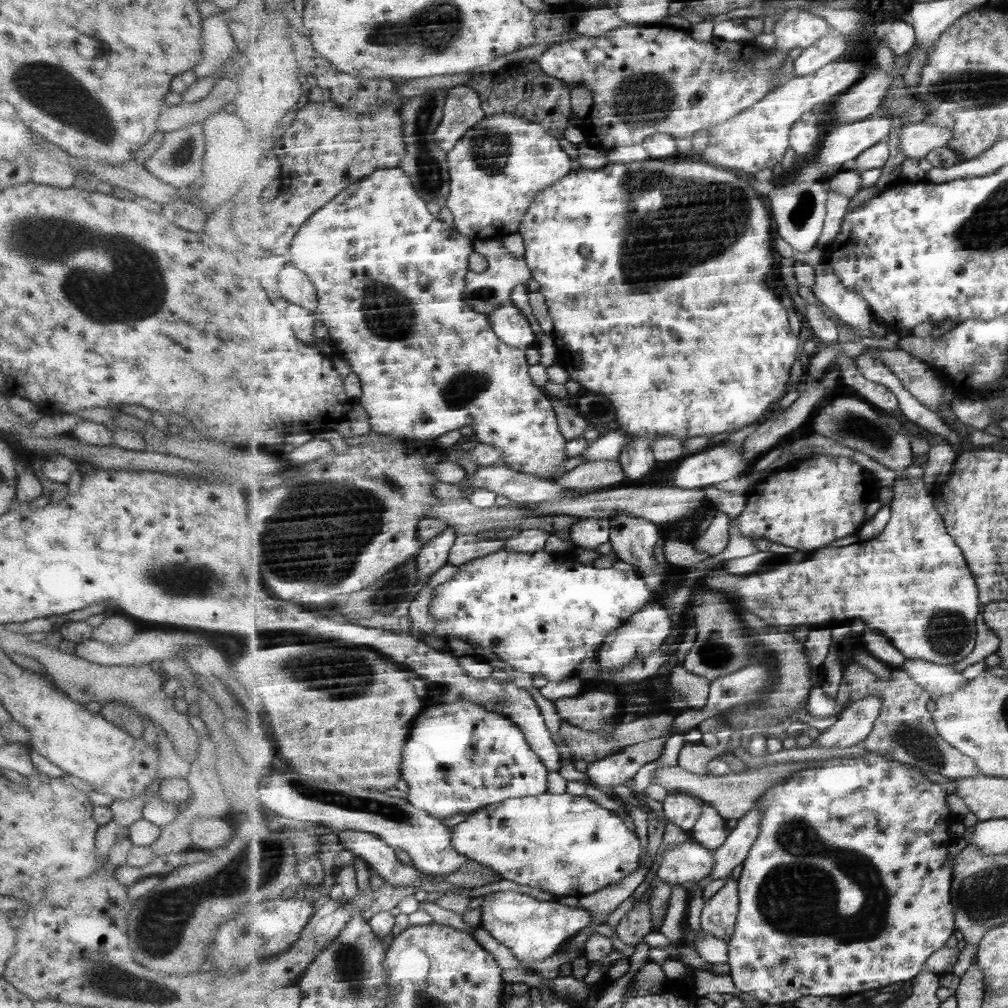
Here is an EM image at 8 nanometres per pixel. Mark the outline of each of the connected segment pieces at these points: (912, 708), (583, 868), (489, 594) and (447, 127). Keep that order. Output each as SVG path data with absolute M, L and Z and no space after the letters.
M858 663L850 664L844 670L850 689L848 704L864 700L871 695L885 699L873 732L864 741L863 748L870 752L892 754L892 758L899 762L908 763L925 771L937 772L951 780L981 775L980 767L969 755L963 754L949 741L941 738L937 732L934 714L927 710L927 704L933 698L931 693L919 686L905 670L896 668L890 668L890 670L894 672L894 677L887 682Z
M541 794L535 797L511 798L496 805L490 805L466 816L463 822L453 827L453 844L462 855L492 868L505 880L524 884L534 890L548 891L557 898L561 896L589 896L607 886L613 886L633 874L641 862L641 840L625 826L621 818L595 804L585 795Z
M502 548L459 565L457 572L434 590L430 609L447 640L458 638L485 651L492 650L492 658L512 669L558 682L573 678L575 668L583 660L595 658L609 633L621 628L655 598L649 584L634 569L623 571L582 564L571 553L511 552Z
M457 86L449 90L444 108L444 119L437 129L440 147L450 153L459 141L486 117L479 94L469 86Z

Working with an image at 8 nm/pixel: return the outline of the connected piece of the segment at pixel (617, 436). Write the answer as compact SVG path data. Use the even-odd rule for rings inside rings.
M620 428L601 434L588 446L584 454L581 454L586 458L583 463L619 459L623 447L629 442L630 436Z

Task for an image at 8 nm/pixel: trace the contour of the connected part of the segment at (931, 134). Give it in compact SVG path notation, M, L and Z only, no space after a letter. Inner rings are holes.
M925 119L903 126L899 136L899 146L904 150L906 158L918 160L926 158L937 147L945 147L952 137L952 132Z

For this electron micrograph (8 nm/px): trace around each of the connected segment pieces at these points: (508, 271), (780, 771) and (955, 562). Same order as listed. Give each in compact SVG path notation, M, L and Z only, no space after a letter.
M485 239L475 240L474 252L483 254L487 257L489 268L479 274L478 272L469 271L467 275L467 286L469 290L465 290L465 298L469 298L469 304L479 314L487 314L501 308L504 304L512 302L511 295L514 288L517 286L527 285L527 282L531 280L532 272L524 258L519 258L509 252L505 246L503 246L503 239Z
M787 761L775 765L765 765L759 769L747 770L747 772L729 773L725 776L693 774L677 764L654 770L651 773L651 779L653 783L659 784L668 791L675 788L676 791L682 790L682 792L688 792L689 795L699 797L711 807L715 807L722 818L727 820L737 819L739 821L747 813L754 810L755 803L760 800L760 796L766 793L766 790L775 786L778 782L786 780L794 772L812 766L812 763L811 761Z
M915 458L904 475L896 478L890 503L891 517L879 536L844 547L823 547L798 563L771 564L743 576L729 574L721 567L703 576L705 589L721 592L772 626L819 628L829 624L834 628L835 624L849 624L855 618L861 618L865 630L870 628L885 634L907 659L951 666L965 660L973 652L978 639L977 617L983 609L980 590L964 551L956 538L948 533L944 517L926 487L924 466Z

